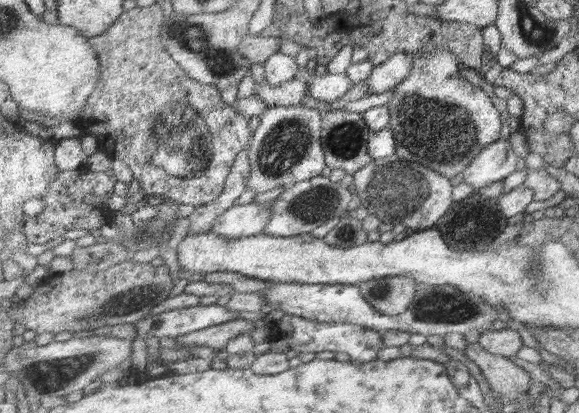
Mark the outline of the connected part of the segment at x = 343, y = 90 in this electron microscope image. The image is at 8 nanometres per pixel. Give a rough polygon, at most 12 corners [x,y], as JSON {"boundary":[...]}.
{"boundary":[[346,72],[307,82],[311,96],[327,103],[341,100],[353,88]]}

